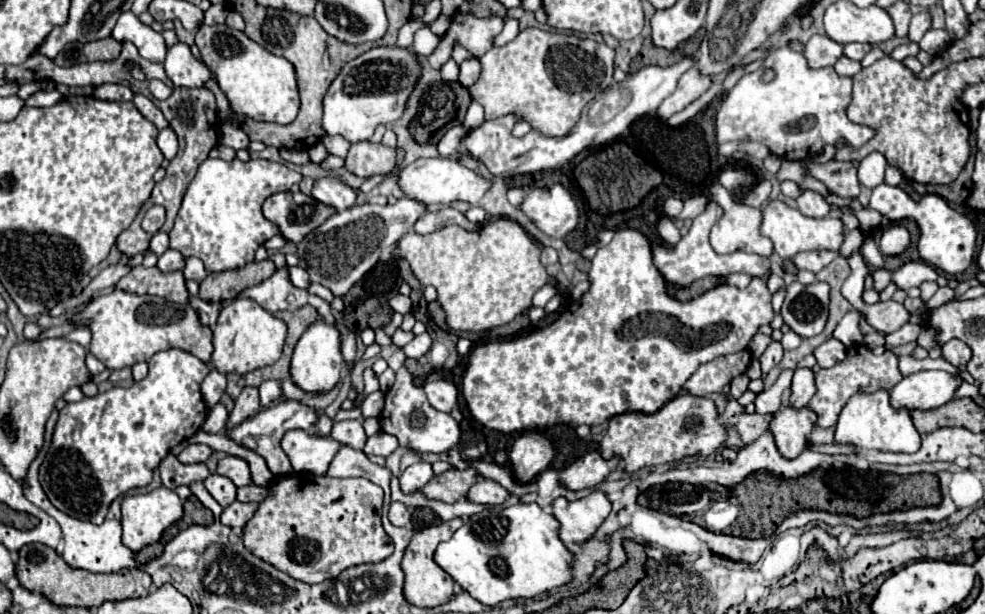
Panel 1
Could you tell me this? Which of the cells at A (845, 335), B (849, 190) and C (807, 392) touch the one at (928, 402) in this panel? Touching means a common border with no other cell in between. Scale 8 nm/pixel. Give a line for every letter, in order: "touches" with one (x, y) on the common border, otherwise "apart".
A: apart
B: apart
C: apart

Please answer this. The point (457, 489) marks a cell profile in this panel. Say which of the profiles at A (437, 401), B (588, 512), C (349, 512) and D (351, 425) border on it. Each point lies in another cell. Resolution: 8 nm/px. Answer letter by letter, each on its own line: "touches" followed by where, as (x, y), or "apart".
A: apart
B: apart
C: apart
D: apart

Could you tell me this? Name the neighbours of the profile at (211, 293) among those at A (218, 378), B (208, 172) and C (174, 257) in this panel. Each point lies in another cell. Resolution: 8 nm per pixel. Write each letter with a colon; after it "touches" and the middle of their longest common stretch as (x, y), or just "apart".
A: apart
B: touches (231, 269)
C: apart

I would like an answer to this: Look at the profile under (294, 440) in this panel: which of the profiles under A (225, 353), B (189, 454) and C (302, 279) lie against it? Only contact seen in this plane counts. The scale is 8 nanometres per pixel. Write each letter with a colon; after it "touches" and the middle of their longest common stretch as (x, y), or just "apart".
A: apart
B: apart
C: apart

